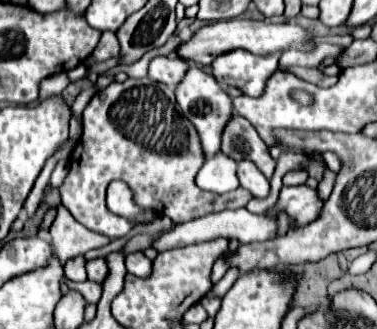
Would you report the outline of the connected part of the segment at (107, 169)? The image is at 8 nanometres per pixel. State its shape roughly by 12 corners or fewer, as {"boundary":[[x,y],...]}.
{"boundary":[[113,82],[83,110],[63,206],[109,238],[125,180],[173,222],[243,208],[195,184],[203,152],[169,86]]}

